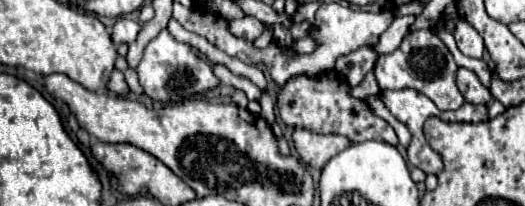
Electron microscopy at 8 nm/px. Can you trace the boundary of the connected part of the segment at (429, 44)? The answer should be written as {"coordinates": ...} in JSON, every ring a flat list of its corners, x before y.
{"coordinates":[[418,29,410,31,396,51,380,55,374,69,374,77,382,91,412,87,422,91,428,99,432,99,432,103,440,111,448,111,458,109,464,103,464,97,456,87,456,71,458,65,448,47,444,45,444,41,432,29]]}

